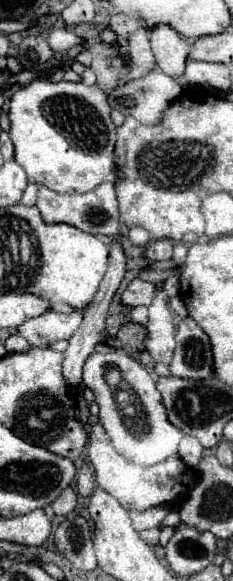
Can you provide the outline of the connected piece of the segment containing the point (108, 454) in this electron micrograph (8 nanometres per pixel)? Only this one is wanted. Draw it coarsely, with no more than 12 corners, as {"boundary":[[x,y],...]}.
{"boundary":[[101,423],[87,457],[99,487],[125,509],[183,501],[199,481],[179,455],[139,467]]}

